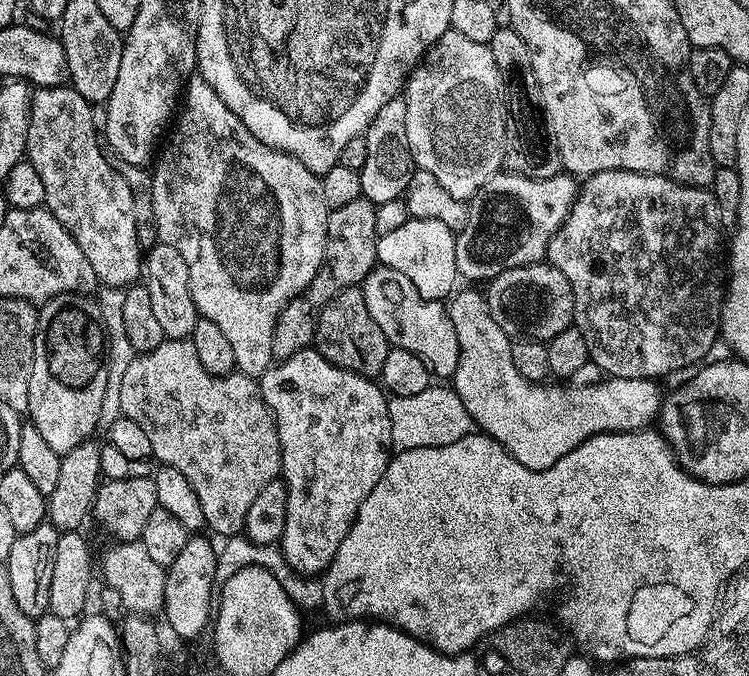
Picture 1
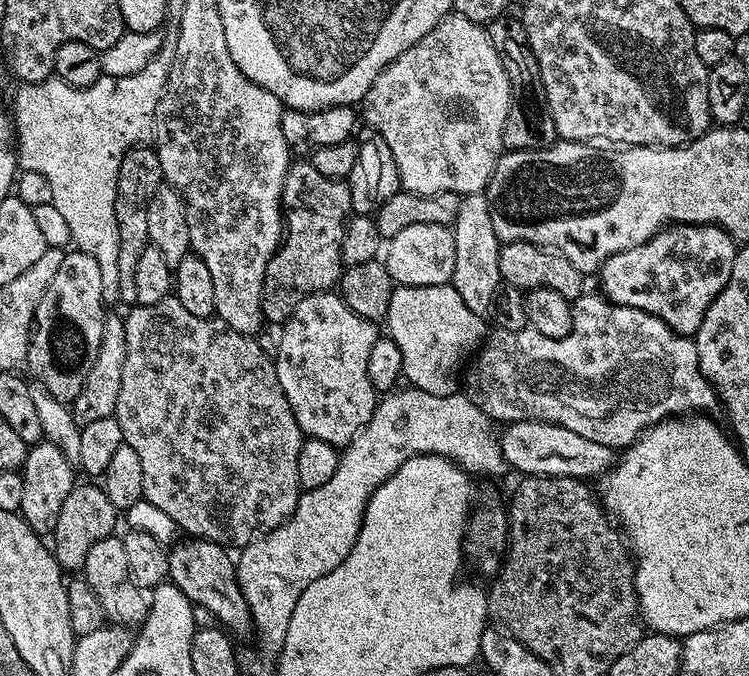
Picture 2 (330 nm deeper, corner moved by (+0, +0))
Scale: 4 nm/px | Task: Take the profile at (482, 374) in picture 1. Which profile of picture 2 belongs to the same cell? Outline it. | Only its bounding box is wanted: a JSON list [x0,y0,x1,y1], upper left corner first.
[450,192,502,318]

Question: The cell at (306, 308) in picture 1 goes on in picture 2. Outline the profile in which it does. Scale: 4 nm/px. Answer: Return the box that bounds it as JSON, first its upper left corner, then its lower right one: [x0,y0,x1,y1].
[262,162,353,325]

